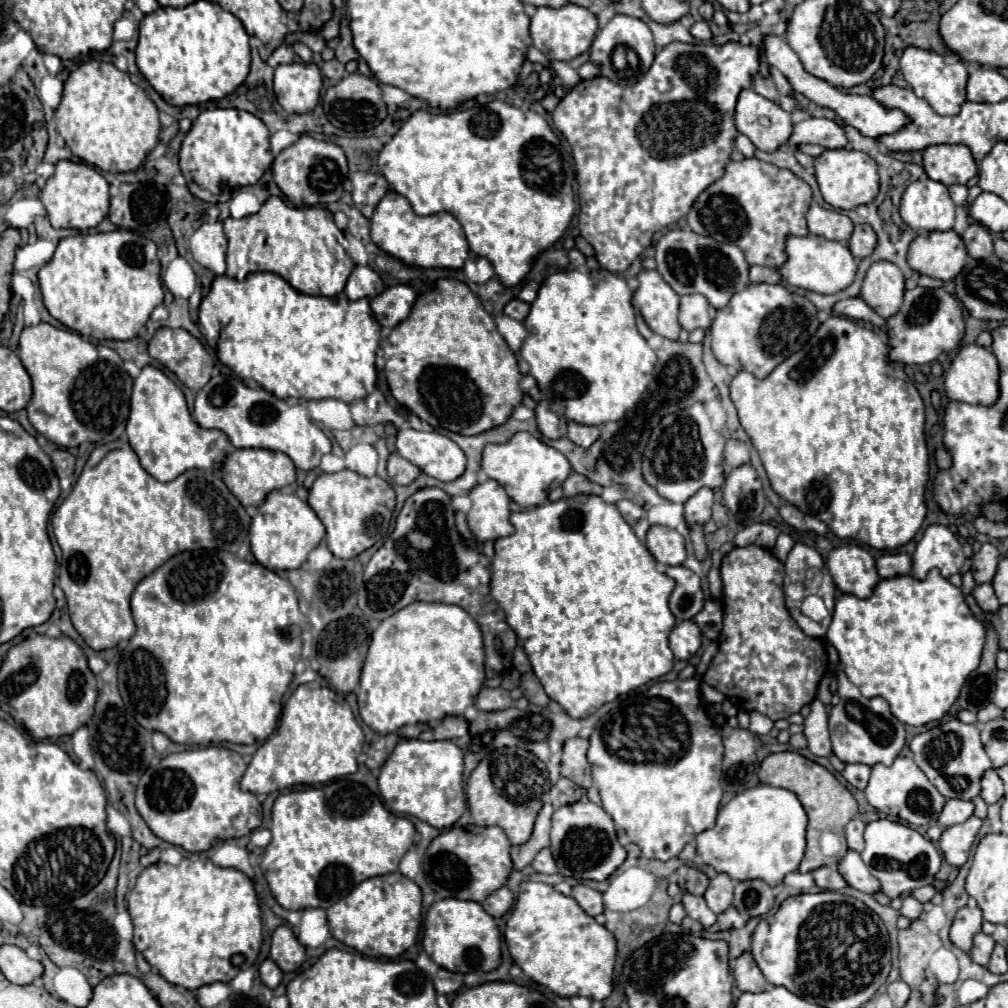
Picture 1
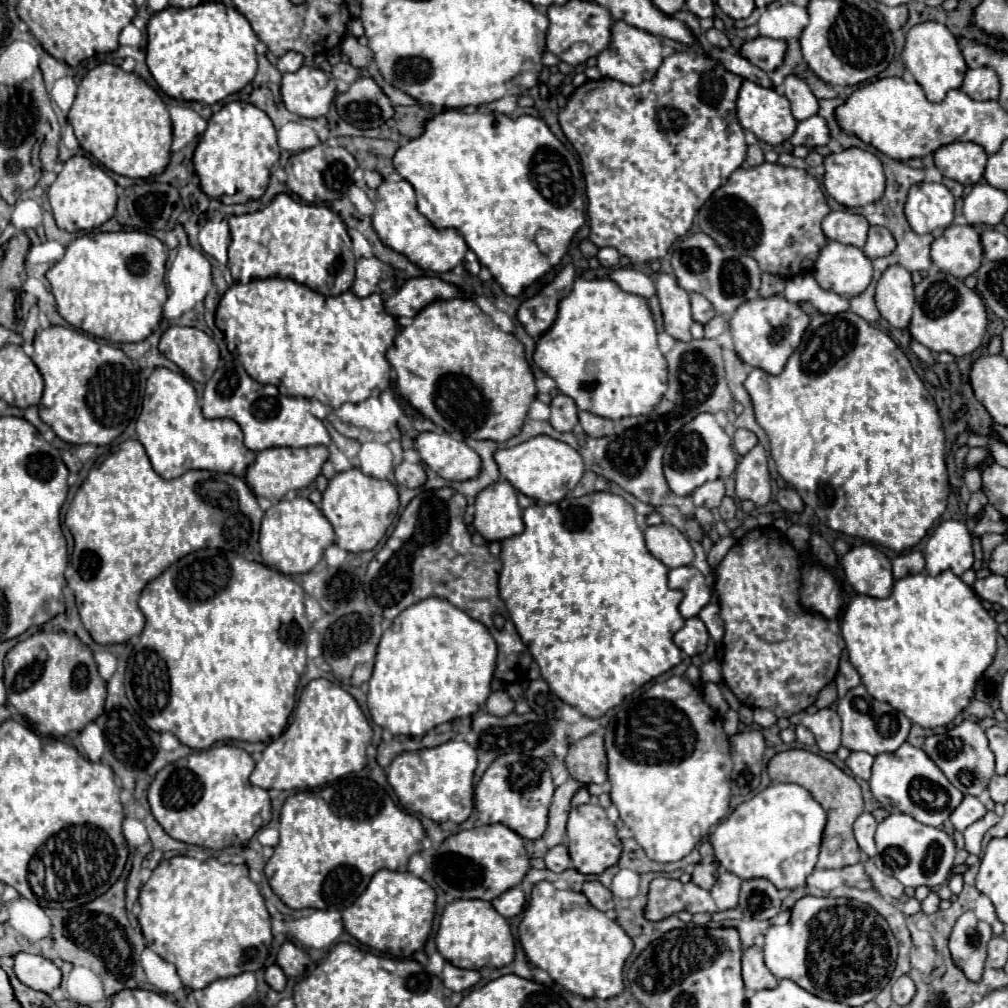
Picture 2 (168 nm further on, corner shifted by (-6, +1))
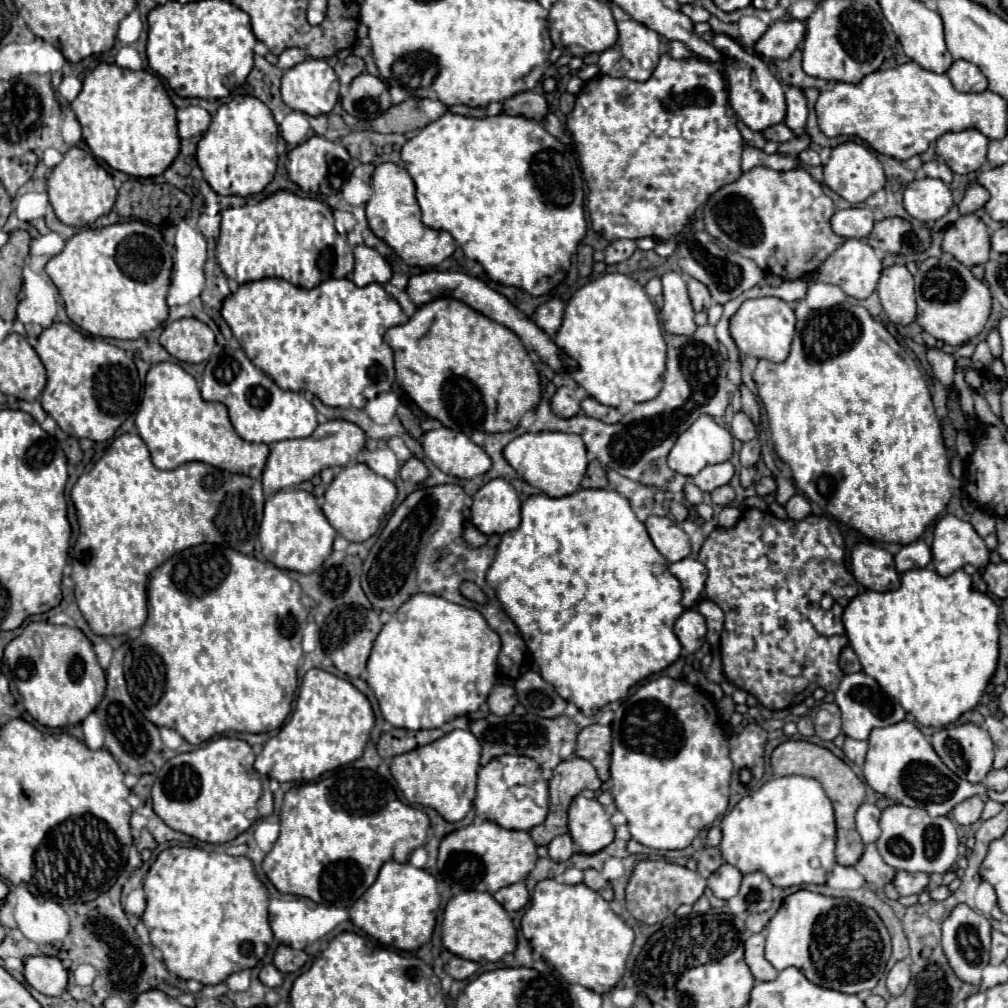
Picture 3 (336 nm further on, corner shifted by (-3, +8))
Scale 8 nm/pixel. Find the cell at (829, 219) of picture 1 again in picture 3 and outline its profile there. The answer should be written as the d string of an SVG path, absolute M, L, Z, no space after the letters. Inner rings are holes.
M849 207L849 209L839 209L831 217L831 229L839 237L855 237L855 239L865 239L871 229L873 229L873 211L869 207Z

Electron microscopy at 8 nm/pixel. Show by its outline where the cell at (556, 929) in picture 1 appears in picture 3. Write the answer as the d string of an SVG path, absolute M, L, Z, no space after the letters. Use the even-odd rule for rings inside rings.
M543 879L535 885L531 903L521 919L521 931L533 951L551 963L567 983L583 985L601 995L621 981L633 945L633 929L611 911L599 893L583 883L567 885L557 879Z

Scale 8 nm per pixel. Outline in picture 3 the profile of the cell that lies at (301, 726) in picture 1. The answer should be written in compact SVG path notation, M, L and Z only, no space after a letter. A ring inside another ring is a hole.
M323 669L305 673L291 719L271 737L255 759L255 771L285 781L313 781L321 773L351 763L363 755L365 743L373 729L373 711L367 697L349 681Z

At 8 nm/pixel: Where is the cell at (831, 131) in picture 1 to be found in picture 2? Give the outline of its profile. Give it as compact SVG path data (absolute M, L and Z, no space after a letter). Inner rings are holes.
M816 116L806 118L804 122L798 122L796 132L788 138L788 142L792 146L806 146L806 148L818 148L828 144L830 136L828 136L828 126L826 120Z

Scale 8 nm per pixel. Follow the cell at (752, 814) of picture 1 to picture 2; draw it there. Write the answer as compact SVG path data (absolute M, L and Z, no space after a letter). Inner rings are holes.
M772 784L722 820L710 834L710 842L724 870L742 880L766 878L778 888L794 890L806 886L806 878L818 862L824 826L826 810L806 788L798 784Z

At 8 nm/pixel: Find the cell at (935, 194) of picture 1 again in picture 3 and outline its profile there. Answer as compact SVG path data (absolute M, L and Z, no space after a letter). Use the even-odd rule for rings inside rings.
M915 179L907 185L903 195L903 205L907 213L923 223L933 223L941 219L953 205L949 187L941 179Z

